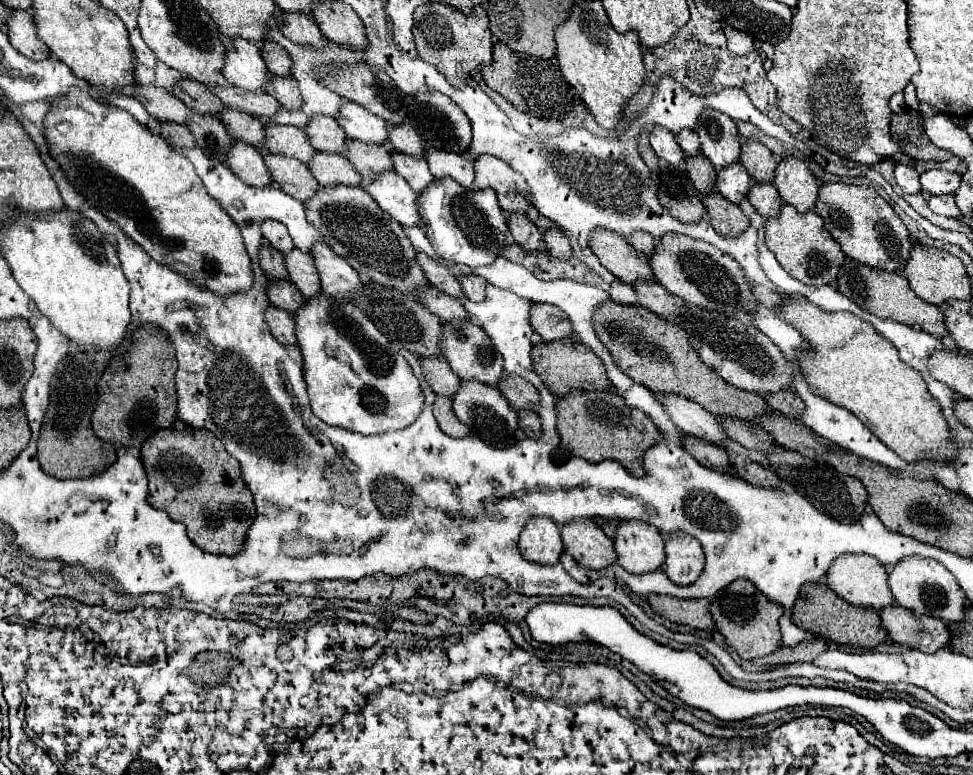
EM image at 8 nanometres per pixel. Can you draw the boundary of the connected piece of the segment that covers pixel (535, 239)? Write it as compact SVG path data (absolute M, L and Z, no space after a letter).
M523 214L509 216L509 232L513 240L527 252L539 252L543 248L543 232Z

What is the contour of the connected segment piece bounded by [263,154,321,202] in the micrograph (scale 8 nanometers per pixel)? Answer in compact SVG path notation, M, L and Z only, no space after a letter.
M263 154L263 160L269 166L275 184L279 184L281 190L285 190L289 196L293 196L301 202L307 202L309 198L313 198L317 194L317 190L321 188L319 182L313 178L311 170L295 158Z

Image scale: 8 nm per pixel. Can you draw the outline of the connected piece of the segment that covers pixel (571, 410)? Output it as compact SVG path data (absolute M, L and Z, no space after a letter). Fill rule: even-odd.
M611 390L607 392L571 392L557 402L557 430L561 444L575 456L589 462L615 460L633 476L643 476L643 454L663 440L663 434L651 422L651 418L631 408L623 398Z

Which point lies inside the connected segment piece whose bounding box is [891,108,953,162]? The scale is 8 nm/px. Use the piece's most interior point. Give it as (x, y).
(905, 128)

